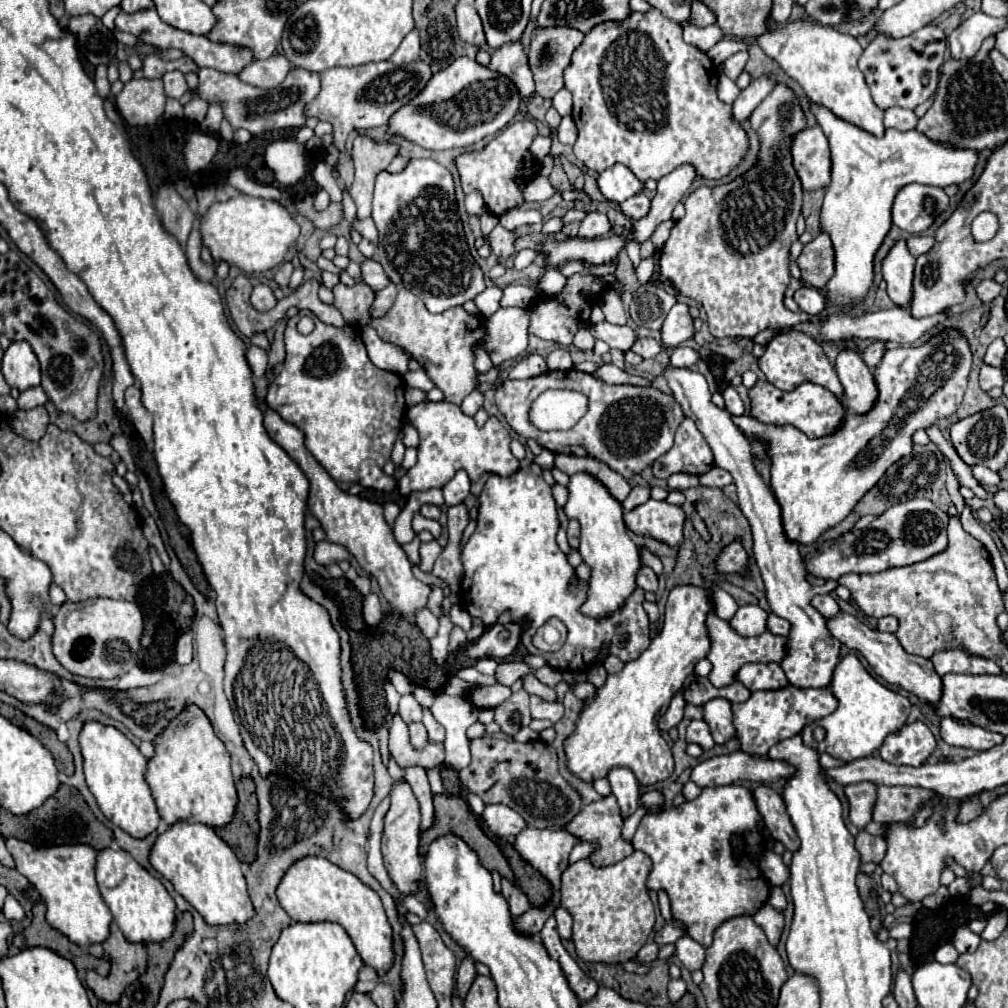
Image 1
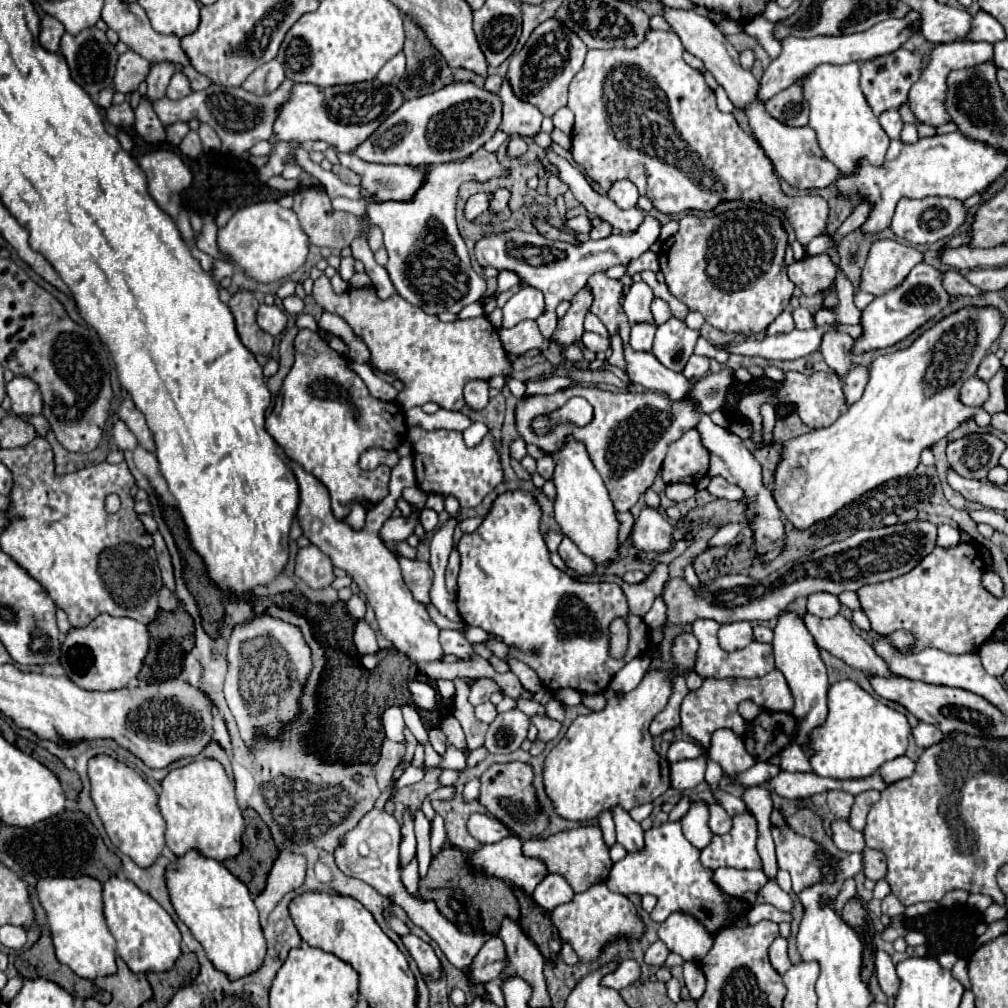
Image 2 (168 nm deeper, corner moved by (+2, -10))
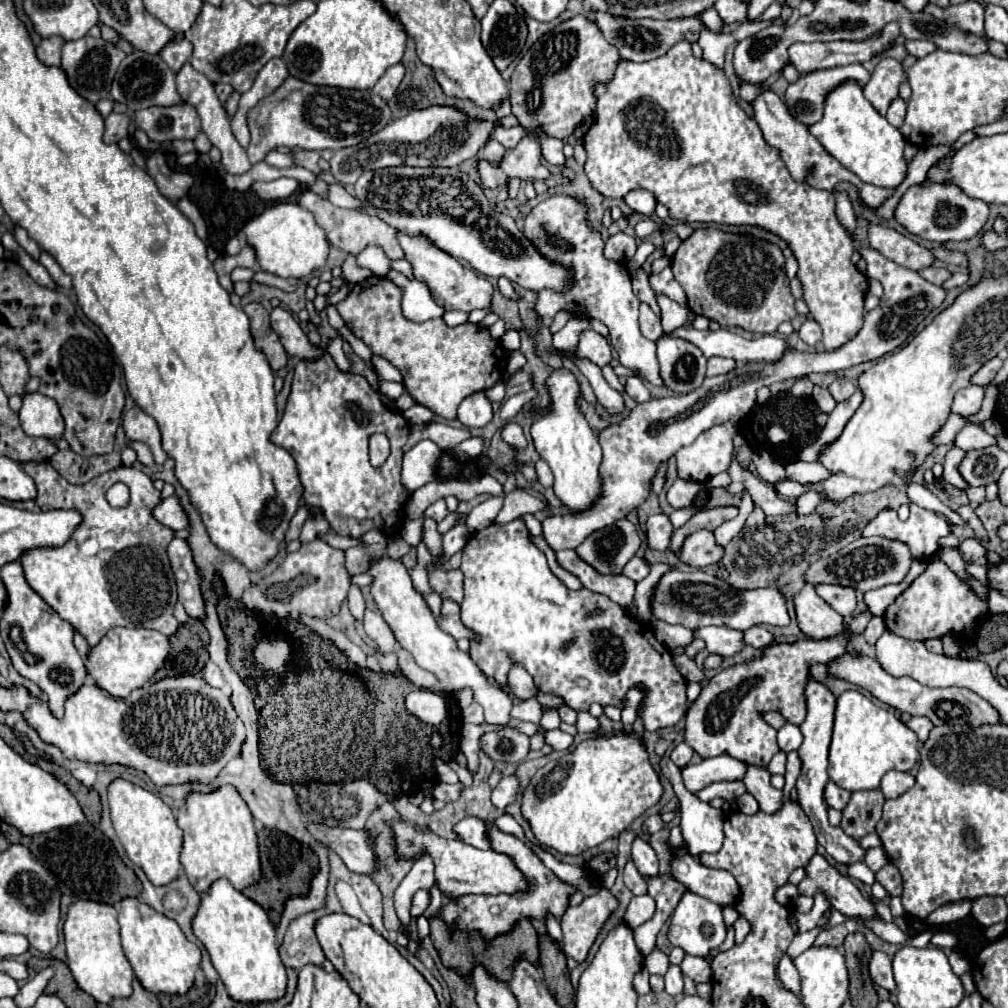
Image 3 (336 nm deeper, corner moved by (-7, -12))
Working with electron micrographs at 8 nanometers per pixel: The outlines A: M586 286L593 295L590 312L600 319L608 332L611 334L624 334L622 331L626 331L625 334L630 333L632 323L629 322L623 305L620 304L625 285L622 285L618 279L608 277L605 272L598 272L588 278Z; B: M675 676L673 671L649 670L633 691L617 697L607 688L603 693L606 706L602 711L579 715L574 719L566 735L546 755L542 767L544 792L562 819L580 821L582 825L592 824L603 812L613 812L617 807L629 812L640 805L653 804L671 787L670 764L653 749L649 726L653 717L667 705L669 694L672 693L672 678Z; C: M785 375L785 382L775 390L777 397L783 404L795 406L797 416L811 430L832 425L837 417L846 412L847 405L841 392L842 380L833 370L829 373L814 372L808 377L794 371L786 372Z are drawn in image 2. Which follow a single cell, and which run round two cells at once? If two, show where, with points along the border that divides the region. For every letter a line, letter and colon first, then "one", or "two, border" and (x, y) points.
A: one
B: one
C: one

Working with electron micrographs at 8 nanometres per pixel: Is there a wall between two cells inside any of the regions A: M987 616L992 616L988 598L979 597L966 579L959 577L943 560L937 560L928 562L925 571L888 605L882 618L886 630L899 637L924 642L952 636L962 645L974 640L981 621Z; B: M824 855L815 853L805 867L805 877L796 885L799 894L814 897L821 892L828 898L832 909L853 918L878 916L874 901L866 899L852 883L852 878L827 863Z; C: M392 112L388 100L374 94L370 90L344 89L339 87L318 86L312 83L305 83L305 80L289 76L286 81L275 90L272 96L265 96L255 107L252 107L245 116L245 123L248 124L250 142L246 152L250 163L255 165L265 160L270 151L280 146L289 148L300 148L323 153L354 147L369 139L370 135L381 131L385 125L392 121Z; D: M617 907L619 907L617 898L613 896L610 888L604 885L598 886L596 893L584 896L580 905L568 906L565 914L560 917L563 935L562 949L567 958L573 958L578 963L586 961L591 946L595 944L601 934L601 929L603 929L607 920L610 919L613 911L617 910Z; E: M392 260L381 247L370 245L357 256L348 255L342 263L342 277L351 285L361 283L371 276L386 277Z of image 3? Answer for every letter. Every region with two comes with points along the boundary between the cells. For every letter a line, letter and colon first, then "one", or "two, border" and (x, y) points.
A: one
B: one
C: one
D: one
E: two, border (356, 256), (355, 262), (359, 266), (368, 269), (374, 275)

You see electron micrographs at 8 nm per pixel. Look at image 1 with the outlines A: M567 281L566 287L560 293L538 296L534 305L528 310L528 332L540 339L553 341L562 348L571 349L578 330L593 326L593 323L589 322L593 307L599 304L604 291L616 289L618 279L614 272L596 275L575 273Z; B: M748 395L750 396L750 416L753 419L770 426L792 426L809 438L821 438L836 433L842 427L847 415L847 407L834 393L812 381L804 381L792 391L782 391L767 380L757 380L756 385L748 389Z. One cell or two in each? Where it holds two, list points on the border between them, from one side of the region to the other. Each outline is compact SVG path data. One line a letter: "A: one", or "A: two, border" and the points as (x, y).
A: one
B: one

